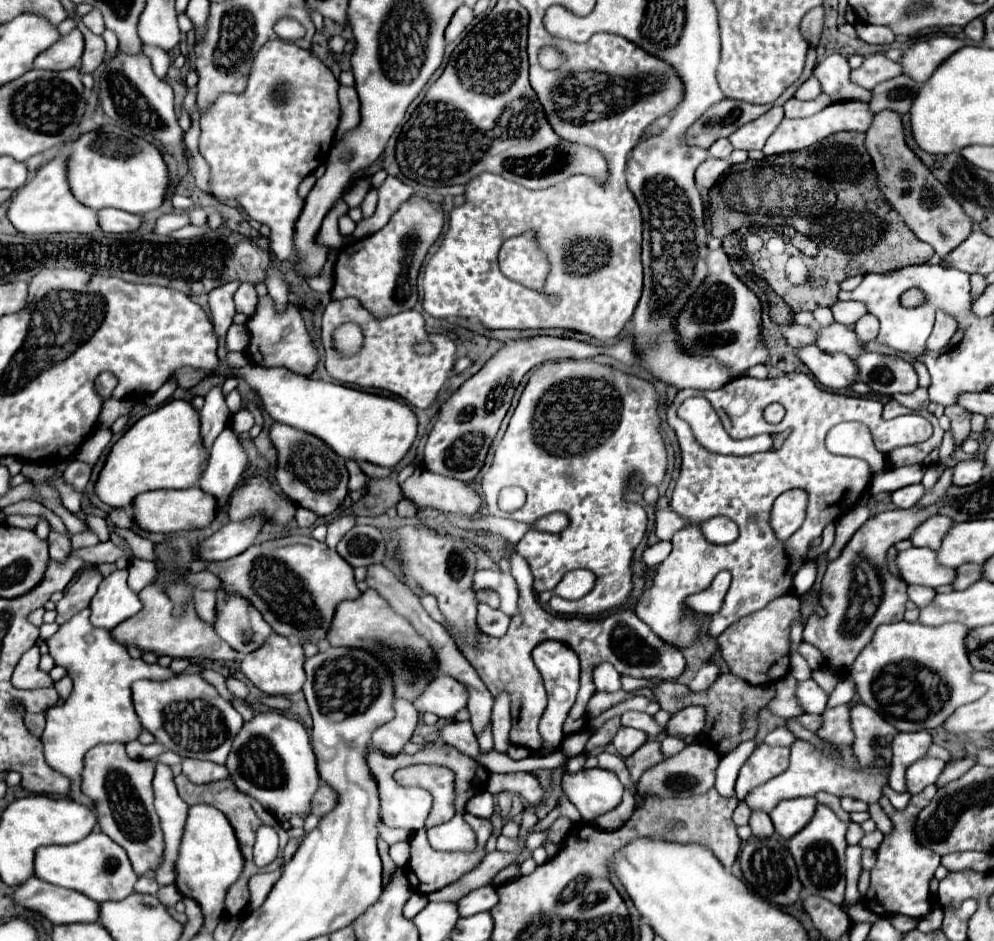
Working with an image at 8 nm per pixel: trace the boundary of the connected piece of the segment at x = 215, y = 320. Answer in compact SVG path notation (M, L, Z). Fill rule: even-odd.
M234 280L230 284L224 284L222 288L214 288L214 292L208 294L210 310L212 310L212 324L214 324L218 336L224 336L232 324L232 316L236 314L232 296L238 290L238 286L240 284Z

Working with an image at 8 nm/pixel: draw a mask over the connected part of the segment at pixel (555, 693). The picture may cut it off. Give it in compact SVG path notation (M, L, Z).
M544 642L544 644L536 646L532 652L532 658L534 658L534 664L540 668L540 674L544 678L544 686L546 686L546 694L548 694L548 708L540 720L540 734L546 742L546 746L540 752L544 756L548 756L550 752L556 750L556 746L560 746L560 742L564 738L562 724L564 724L564 720L566 720L570 708L574 706L574 700L576 700L580 664L578 664L578 656L574 654L574 650L570 650L562 642Z

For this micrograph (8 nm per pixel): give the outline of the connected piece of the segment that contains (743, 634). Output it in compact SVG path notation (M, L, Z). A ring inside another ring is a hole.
M794 594L772 600L766 608L744 616L732 624L724 634L716 638L724 662L728 664L730 674L746 680L748 684L768 684L778 682L790 670L790 626L794 620L800 620L800 600Z

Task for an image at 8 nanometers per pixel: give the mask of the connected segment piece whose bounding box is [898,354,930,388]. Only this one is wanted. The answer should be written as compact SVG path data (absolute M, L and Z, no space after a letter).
M898 354L898 356L902 356L904 360L908 360L908 362L912 362L912 364L916 366L916 372L918 372L918 376L920 376L920 386L922 386L922 388L928 388L928 386L930 386L930 374L928 374L926 366L924 366L924 364L920 364L920 362L914 362L914 360L912 360L912 358L908 358L906 354Z

